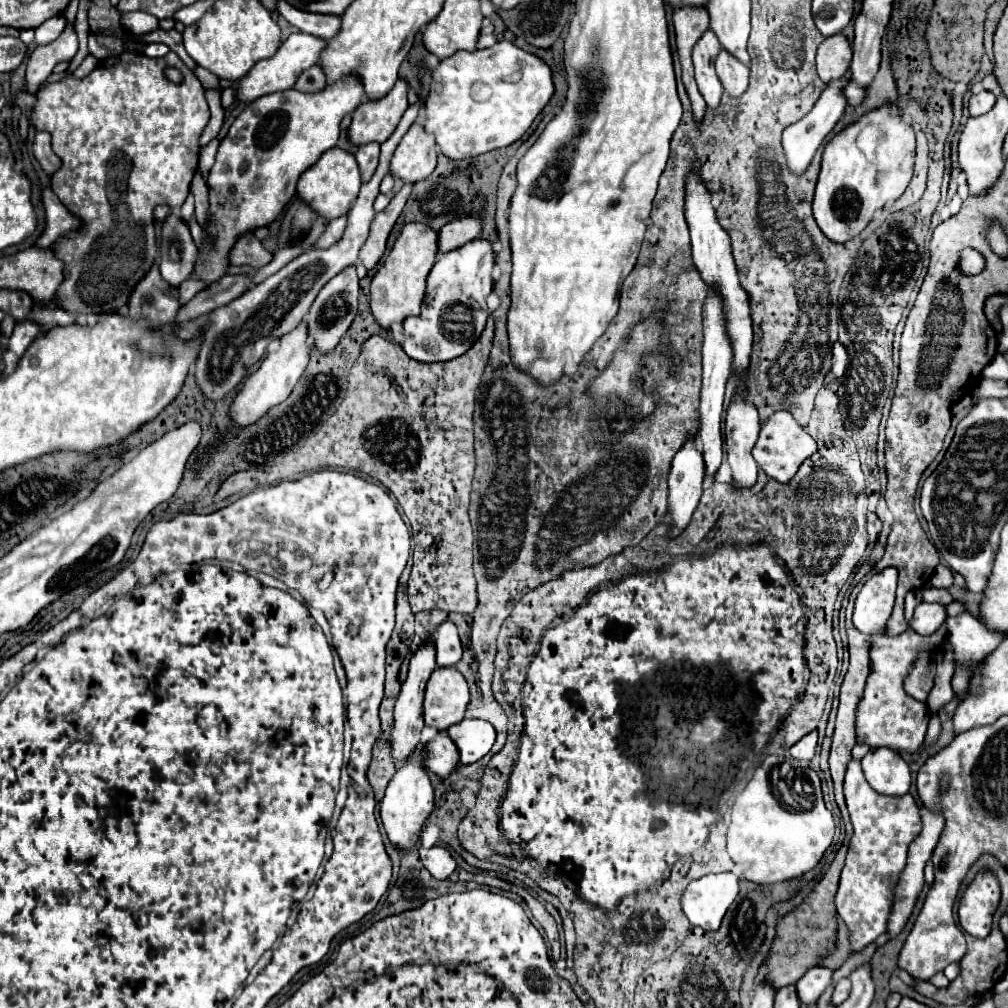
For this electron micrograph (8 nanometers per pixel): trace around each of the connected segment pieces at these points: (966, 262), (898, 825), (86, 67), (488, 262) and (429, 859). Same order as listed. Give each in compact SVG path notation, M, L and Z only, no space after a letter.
M962 249L958 259L958 269L962 275L978 275L984 269L984 257L974 249Z
M856 759L848 763L844 795L854 835L850 839L834 903L850 933L850 953L860 953L886 931L892 907L892 887L906 865L908 843L916 839L916 833L920 833L920 809L910 793L900 797L876 793L868 781L864 781L860 761Z
M88 55L81 65L72 73L78 79L82 79L89 75L98 65L98 61L91 55Z
M474 239L454 251L438 257L428 275L428 293L418 317L406 317L402 323L402 349L408 357L422 363L450 361L464 355L486 327L486 297L492 291L494 251L484 239Z
M420 847L420 859L434 879L448 879L456 869L454 857L444 847L432 847L432 849Z

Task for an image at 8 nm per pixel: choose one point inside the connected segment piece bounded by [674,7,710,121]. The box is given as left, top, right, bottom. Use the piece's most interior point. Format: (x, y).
(689, 22)

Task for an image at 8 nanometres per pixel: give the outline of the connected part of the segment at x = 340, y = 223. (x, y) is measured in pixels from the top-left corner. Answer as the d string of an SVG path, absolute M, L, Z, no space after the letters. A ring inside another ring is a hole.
M340 217L340 219L336 219L336 221L330 221L330 223L326 225L324 233L320 235L320 239L314 243L314 247L316 247L316 249L328 249L328 247L332 247L332 245L342 237L344 229L346 229L346 217Z

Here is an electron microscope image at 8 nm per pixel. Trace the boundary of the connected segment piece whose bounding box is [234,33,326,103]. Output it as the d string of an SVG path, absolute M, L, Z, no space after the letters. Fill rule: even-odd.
M294 33L290 35L276 51L274 57L270 59L262 59L258 61L246 75L244 79L240 79L236 83L236 93L234 97L242 103L252 103L258 97L270 95L270 93L278 93L278 91L286 91L292 89L296 79L300 77L302 71L310 69L312 65L316 65L316 57L320 57L320 49L324 49L326 41L320 41L318 37L308 37L306 33Z

